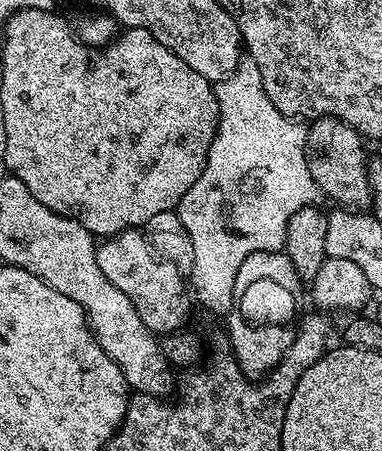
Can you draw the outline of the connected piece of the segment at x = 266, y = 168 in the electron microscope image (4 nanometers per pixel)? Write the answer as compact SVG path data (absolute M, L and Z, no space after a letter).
M243 58L235 71L226 78L217 80L214 92L218 98L218 128L214 134L212 145L208 149L208 157L200 177L196 177L192 189L188 189L188 193L184 193L184 197L179 201L176 210L180 221L184 221L188 237L192 237L194 264L188 273L188 283L192 288L193 298L197 302L199 299L212 314L225 317L229 315L234 304L234 286L236 285L236 273L240 273L240 265L244 265L244 261L252 253L283 250L286 245L288 221L292 221L292 215L300 213L300 209L315 206L319 202L320 192L308 169L308 161L306 160L306 127L301 122L289 119L284 113L280 113L280 109L276 109L276 105L272 105L272 101L268 101L268 93L264 93L264 85L260 81L260 69L256 69L253 59Z

